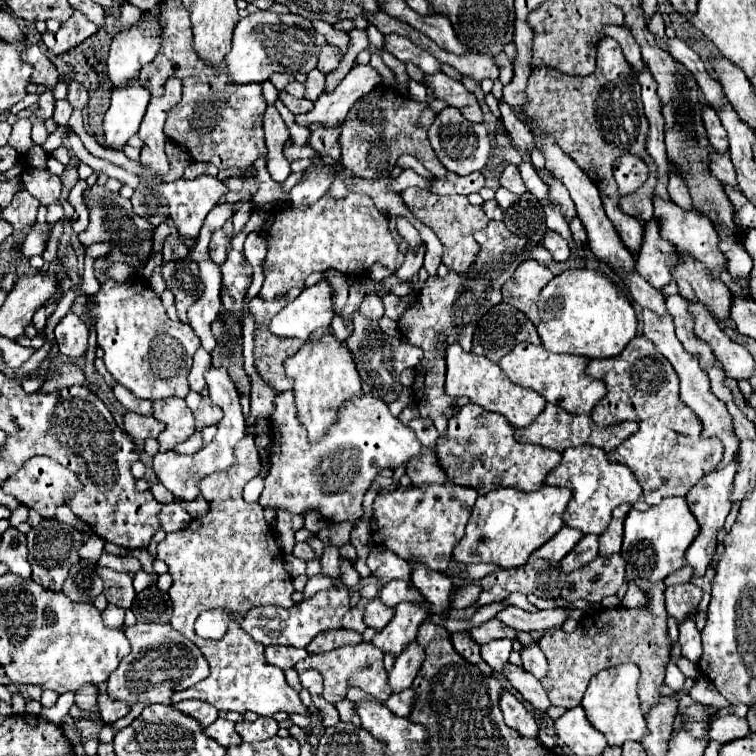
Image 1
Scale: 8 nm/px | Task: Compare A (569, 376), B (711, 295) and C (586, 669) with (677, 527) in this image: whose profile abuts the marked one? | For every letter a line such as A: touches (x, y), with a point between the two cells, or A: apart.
A: apart
B: apart
C: touches (653, 585)

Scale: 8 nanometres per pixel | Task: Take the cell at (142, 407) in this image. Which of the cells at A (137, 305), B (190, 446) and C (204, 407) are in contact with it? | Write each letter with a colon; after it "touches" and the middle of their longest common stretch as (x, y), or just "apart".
A: touches (133, 393)
B: apart
C: apart

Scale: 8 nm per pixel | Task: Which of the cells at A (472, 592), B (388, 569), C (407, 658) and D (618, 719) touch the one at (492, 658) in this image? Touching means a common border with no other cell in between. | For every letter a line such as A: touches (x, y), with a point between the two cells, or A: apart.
A: apart
B: apart
C: apart
D: apart

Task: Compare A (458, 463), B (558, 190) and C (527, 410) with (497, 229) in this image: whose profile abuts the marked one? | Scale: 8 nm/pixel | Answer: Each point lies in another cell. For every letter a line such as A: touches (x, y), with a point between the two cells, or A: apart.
A: touches (448, 420)
B: apart
C: touches (446, 366)

